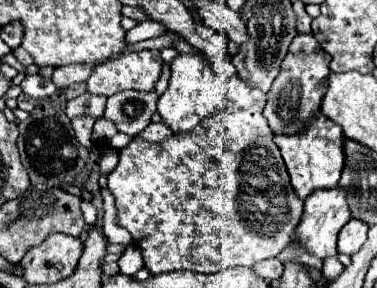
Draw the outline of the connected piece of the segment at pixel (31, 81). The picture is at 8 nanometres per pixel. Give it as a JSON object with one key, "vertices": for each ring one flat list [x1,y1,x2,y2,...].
{"vertices":[[28,75,24,81,22,81,22,91,28,95,28,97,34,97,34,99,48,98,50,95,54,95,58,92,56,85,52,82,52,79,46,79,42,75]]}

